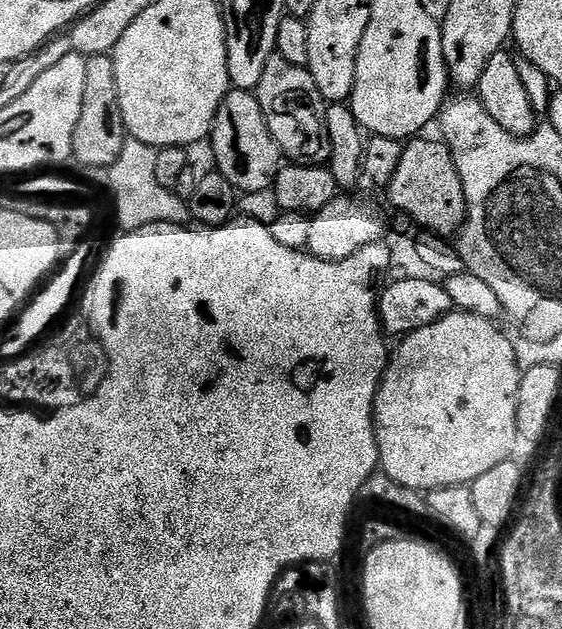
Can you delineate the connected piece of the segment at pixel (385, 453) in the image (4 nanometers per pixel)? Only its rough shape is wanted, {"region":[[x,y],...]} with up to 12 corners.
{"region":[[452,310],[400,340],[380,470],[428,493],[517,447],[522,368]]}

